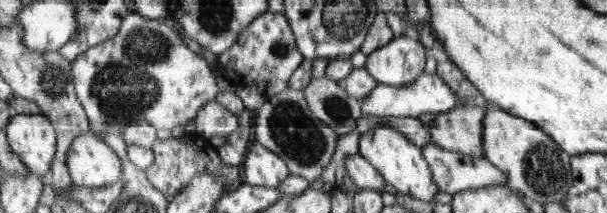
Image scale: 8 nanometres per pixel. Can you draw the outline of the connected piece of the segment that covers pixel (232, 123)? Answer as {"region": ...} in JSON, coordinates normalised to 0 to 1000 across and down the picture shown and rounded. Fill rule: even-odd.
{"region":[[[357,465],[339,488],[320,563],[325,592],[323,624],[341,653],[356,638],[374,648],[394,606],[392,540],[382,531]]]}

